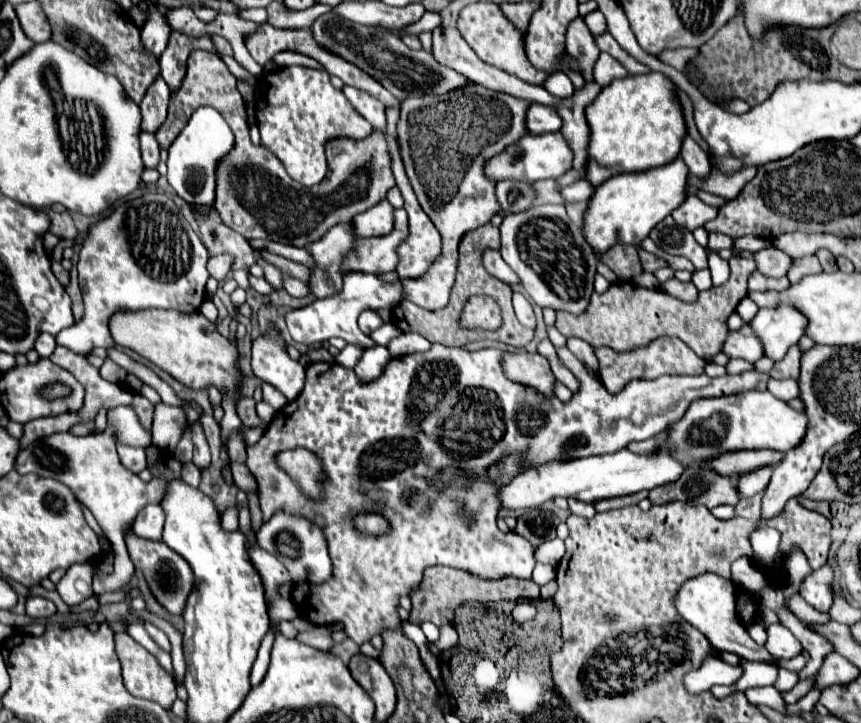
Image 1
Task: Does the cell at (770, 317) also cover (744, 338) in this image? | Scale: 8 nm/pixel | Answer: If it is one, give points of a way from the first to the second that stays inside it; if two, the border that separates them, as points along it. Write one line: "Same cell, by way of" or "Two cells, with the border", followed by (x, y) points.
Two cells, with the border (750, 323), (751, 329), (754, 329), (755, 335), (759, 337), (759, 341), (762, 341), (763, 353), (765, 353), (765, 357)

